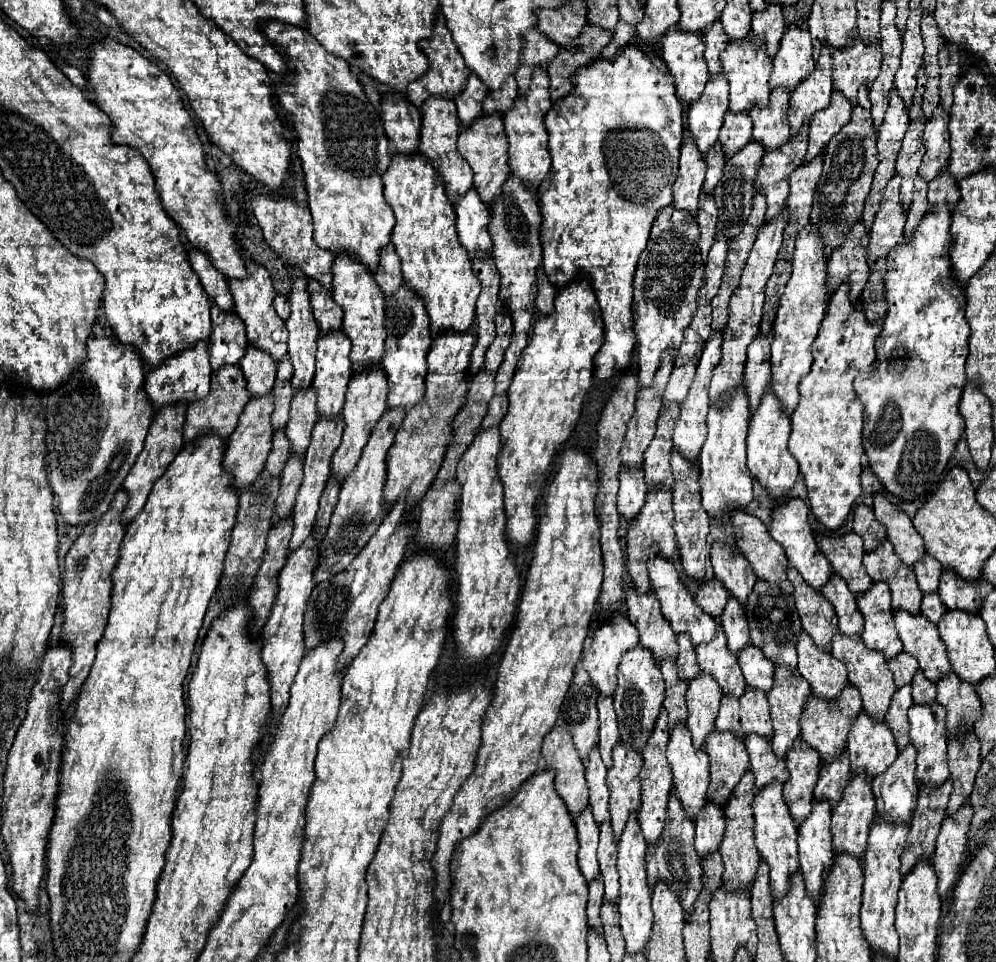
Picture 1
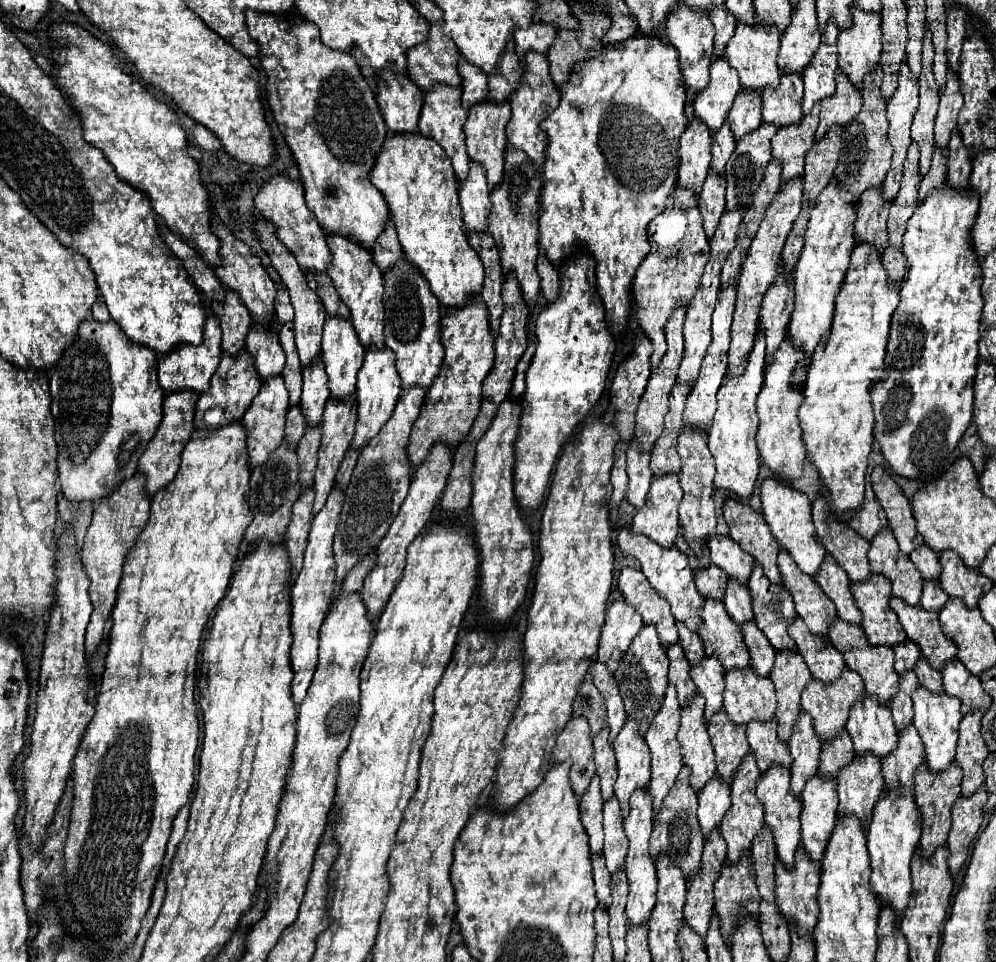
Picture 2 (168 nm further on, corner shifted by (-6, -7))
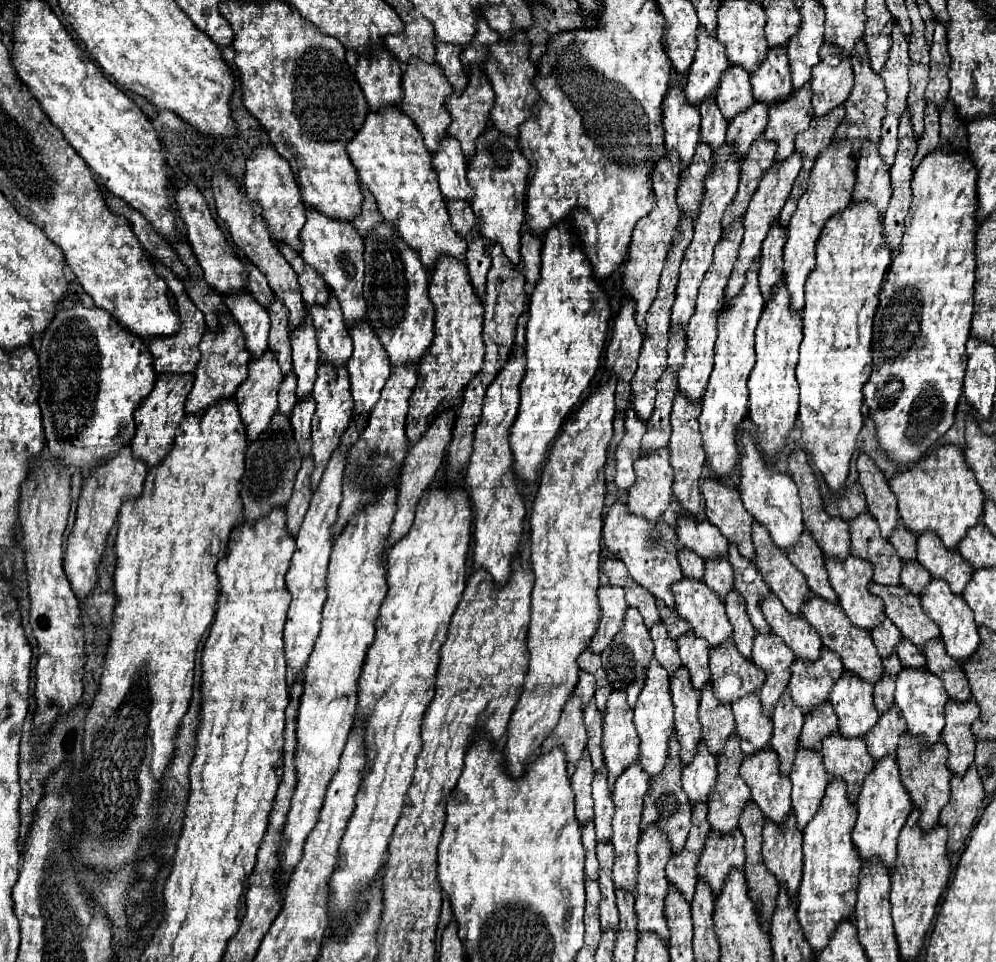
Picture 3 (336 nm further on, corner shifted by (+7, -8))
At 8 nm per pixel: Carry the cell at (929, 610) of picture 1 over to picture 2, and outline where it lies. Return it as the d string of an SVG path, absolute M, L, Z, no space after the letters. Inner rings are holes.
M925 579L923 581L923 593L921 593L921 607L929 611L939 611L947 603L949 595L941 589L941 583L937 579Z

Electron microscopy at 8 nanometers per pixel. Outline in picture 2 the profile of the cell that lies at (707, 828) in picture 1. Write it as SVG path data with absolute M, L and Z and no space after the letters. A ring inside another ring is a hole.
M715 773L711 783L705 783L705 787L699 791L699 813L697 815L699 815L699 823L701 823L705 837L721 825L723 815L731 807L729 789L731 785L723 783L723 779L719 779L719 775Z

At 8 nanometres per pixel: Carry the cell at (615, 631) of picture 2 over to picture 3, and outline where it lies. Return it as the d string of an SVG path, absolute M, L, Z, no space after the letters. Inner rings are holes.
M600 586L598 600L602 608L602 620L590 642L590 650L594 654L602 654L602 650L610 644L610 640L620 632L628 610L628 604L624 600L624 590L618 586Z

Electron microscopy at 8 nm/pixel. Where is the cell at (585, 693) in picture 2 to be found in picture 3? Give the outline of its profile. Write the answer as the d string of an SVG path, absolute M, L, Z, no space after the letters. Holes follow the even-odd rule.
M580 672L580 680L578 680L576 690L574 690L572 696L578 696L578 698L582 700L582 708L586 708L586 706L590 704L592 696L594 696L594 688L596 688L594 676L590 676L590 674L586 674L586 672Z

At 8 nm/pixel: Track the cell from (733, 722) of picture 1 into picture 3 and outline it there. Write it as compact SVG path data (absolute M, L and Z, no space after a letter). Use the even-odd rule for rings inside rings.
M732 640L710 650L710 672L714 696L726 706L742 696L758 692L764 682L764 672L752 660L746 660L734 648Z

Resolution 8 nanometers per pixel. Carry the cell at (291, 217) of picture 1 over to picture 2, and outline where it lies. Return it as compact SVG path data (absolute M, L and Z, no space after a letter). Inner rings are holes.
M287 173L267 179L261 185L259 193L255 195L255 207L267 221L271 221L277 227L277 237L285 243L287 251L295 255L295 259L303 271L327 271L327 267L331 263L331 251L325 243L327 235L319 227L315 215L307 209L303 185L299 181L291 181L287 177Z

